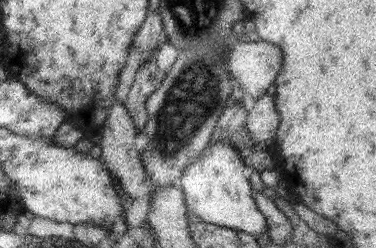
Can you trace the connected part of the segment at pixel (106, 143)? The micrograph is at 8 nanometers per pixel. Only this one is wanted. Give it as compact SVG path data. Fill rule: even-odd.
M117 100L110 106L110 109L106 111L106 118L99 128L101 130L101 138L98 145L101 148L101 155L98 160L100 163L107 163L109 173L114 177L115 182L121 185L128 197L133 200L144 199L148 203L148 199L151 198L151 193L153 193L153 187L144 186L145 169L141 164L140 153L134 148L134 135L136 135L137 130L134 129L131 121L132 119L128 116L128 112L123 108L123 104L120 101Z

